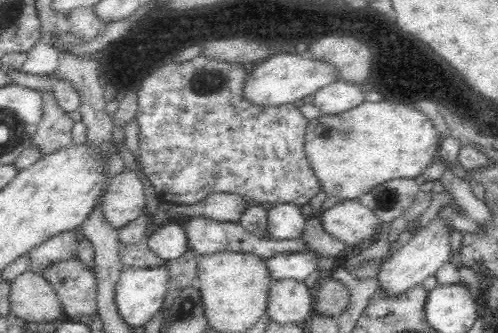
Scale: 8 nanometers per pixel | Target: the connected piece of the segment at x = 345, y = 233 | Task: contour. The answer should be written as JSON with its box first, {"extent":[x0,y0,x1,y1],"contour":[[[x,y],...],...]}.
{"extent":[321,200,379,248],"contour":[[[341,200],[321,213],[324,231],[347,247],[355,248],[376,238],[379,220],[360,200]]]}

